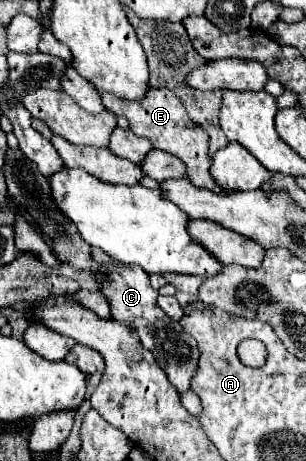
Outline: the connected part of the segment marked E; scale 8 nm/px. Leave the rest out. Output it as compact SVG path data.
M150 89L150 93L140 103L120 99L120 97L112 95L112 93L102 93L102 101L104 101L104 105L106 105L108 111L124 115L130 121L130 129L134 131L134 135L146 137L146 139L154 141L156 149L166 151L166 153L178 157L186 165L186 175L188 175L188 179L196 187L206 187L206 189L216 191L220 195L238 193L238 191L226 191L226 189L218 187L218 183L212 181L212 175L210 175L210 157L208 157L210 137L206 135L206 131L202 131L202 127L198 127L186 115L186 109L182 107L180 99L172 91L168 91L168 89Z

